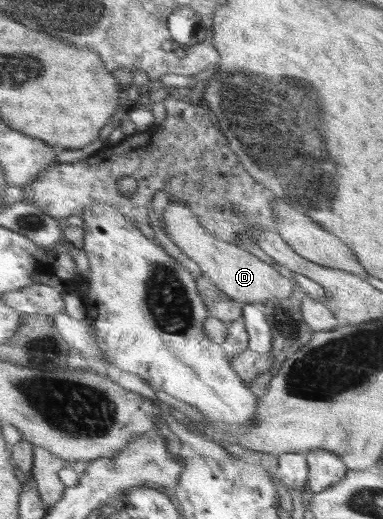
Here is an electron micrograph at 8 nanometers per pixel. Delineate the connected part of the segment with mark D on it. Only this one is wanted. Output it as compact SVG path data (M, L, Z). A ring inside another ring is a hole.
M169 202L159 219L161 219L161 225L164 224L167 237L185 255L199 265L203 276L236 302L242 302L244 305L265 304L270 300L284 301L296 294L291 281L275 271L273 266L259 260L255 255L251 255L243 247L217 239L215 235L211 235L211 231L203 229L203 225L199 223L197 217L187 205Z

